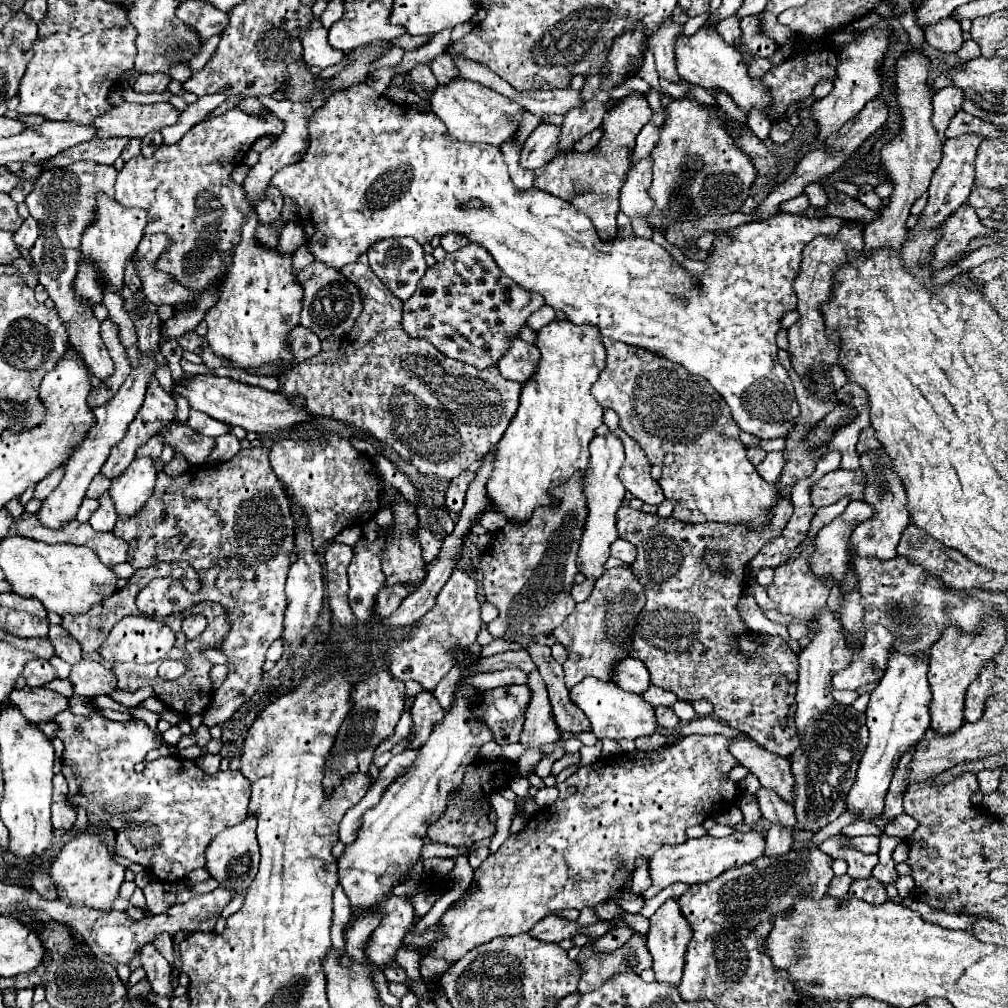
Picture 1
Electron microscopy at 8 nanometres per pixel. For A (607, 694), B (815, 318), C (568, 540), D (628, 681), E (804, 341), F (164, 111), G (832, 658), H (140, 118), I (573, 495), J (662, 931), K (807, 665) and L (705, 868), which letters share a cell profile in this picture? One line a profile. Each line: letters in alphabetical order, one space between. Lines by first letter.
A
B E
C I
D
F H
G K
J
L

